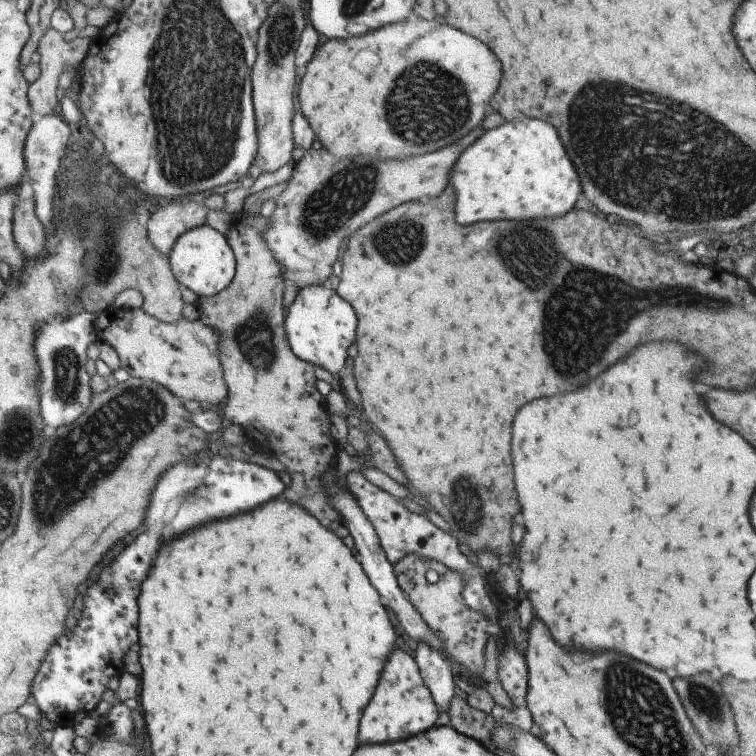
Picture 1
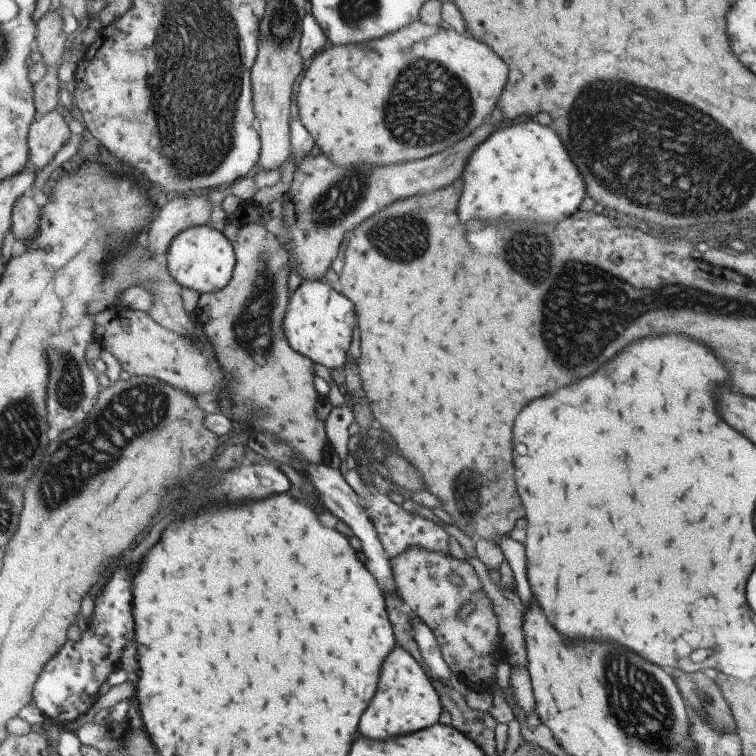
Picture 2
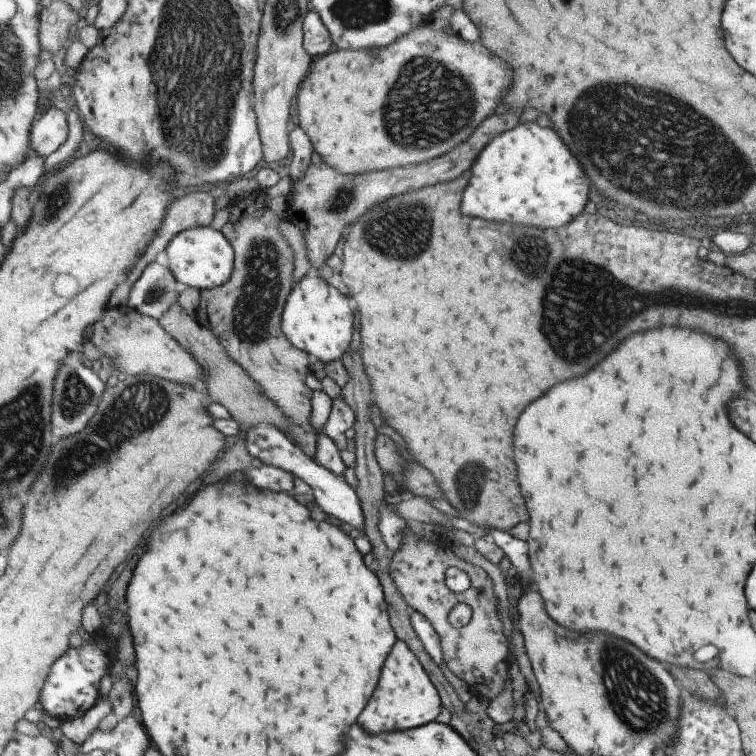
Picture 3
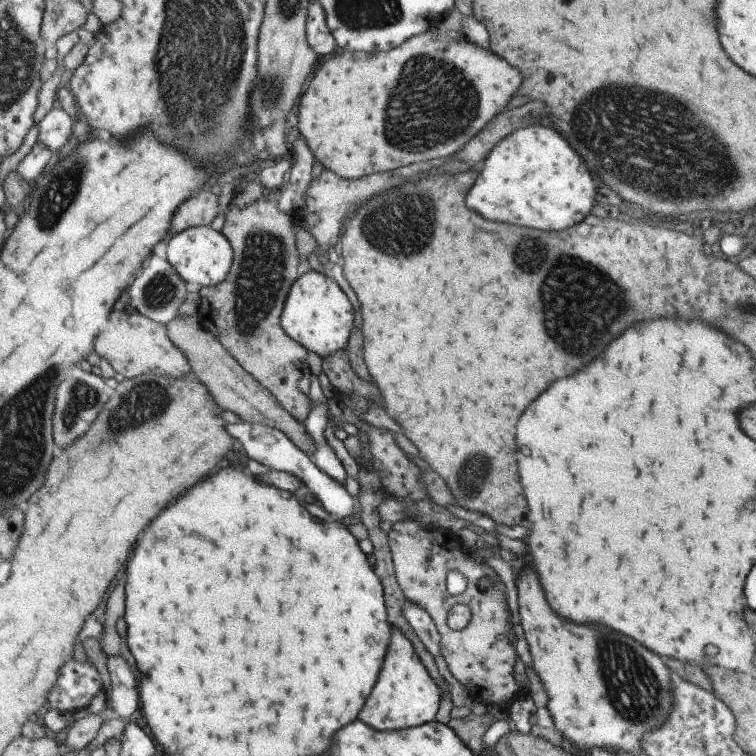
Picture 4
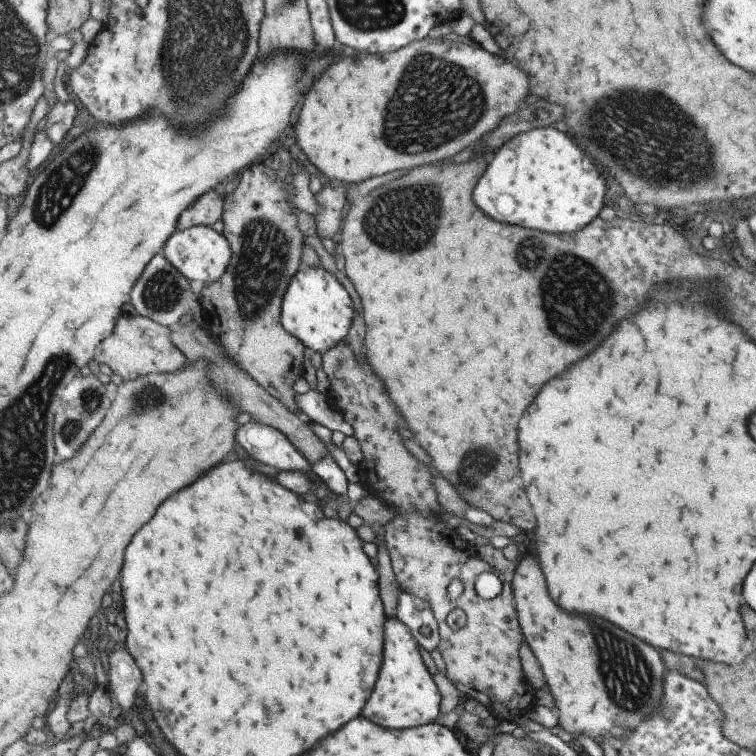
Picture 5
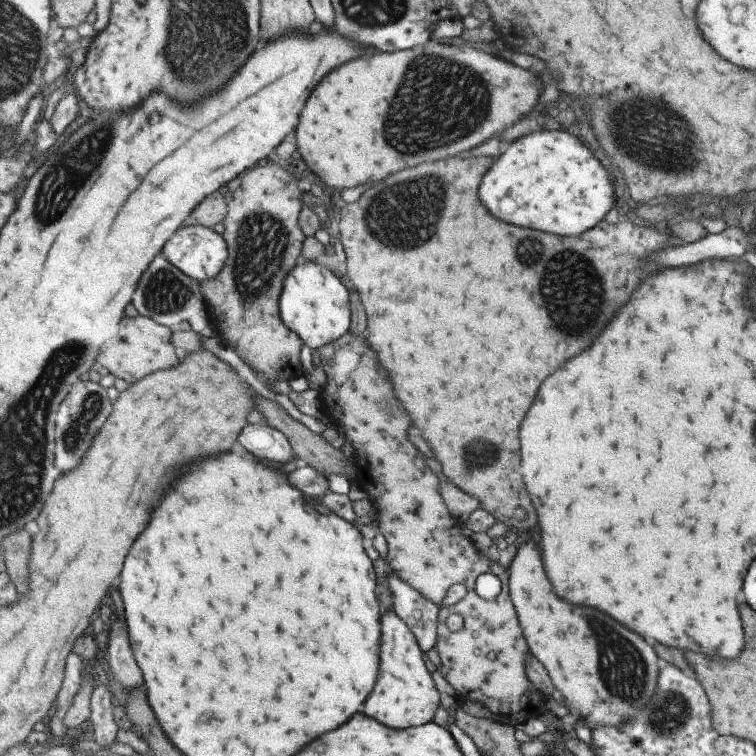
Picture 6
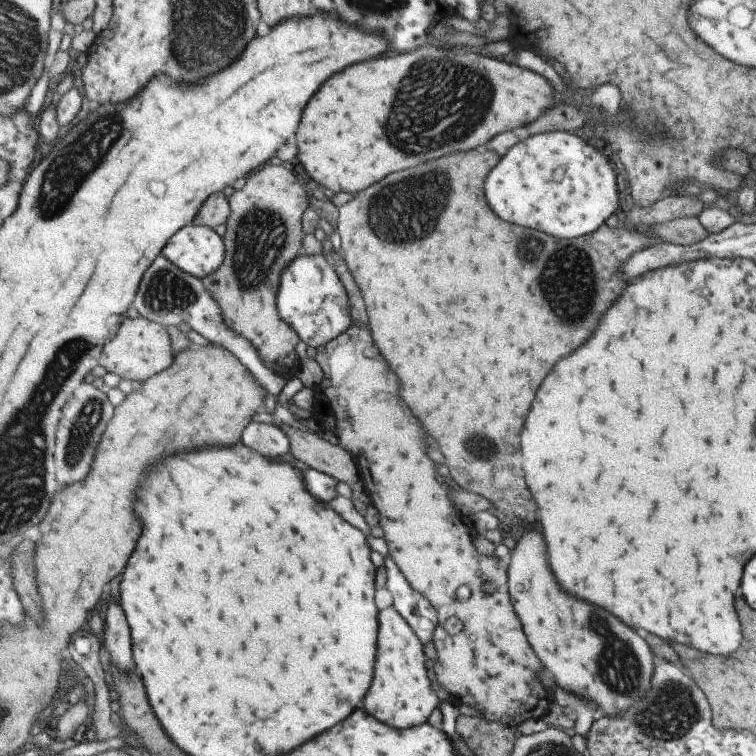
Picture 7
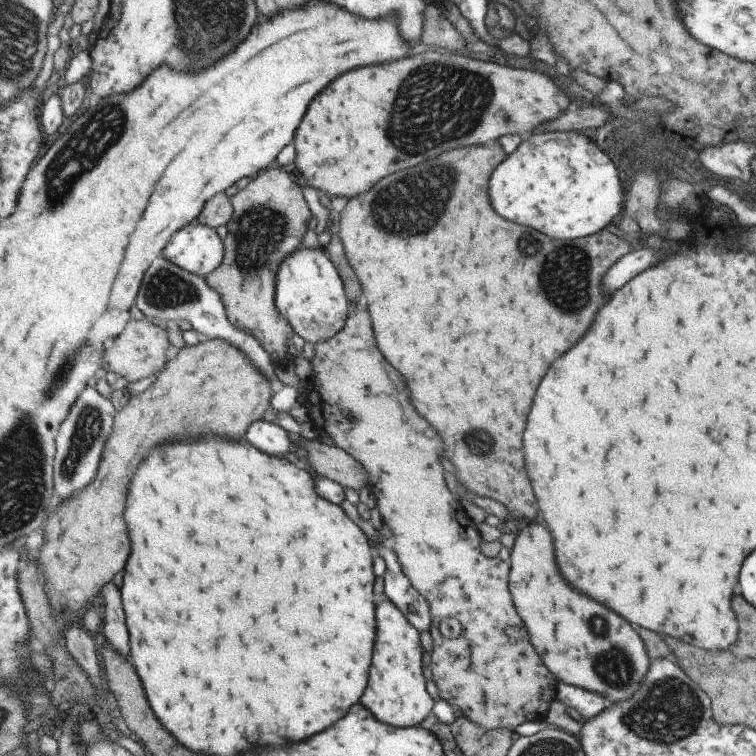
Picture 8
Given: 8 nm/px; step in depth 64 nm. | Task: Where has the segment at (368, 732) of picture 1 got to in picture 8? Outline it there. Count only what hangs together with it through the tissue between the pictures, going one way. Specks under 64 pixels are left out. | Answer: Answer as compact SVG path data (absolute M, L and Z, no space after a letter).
M389 598L379 603L377 614L379 634L371 662L371 688L367 688L367 696L363 696L363 704L387 724L396 727L419 726L433 713L438 699L427 690L427 679L423 670L424 649L419 630Z

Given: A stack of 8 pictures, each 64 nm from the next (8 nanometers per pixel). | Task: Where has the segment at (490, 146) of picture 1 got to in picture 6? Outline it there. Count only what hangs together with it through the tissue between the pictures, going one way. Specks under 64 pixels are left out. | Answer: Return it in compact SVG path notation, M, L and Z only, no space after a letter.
M562 129L533 132L503 147L502 154L483 177L479 196L493 216L509 224L529 226L561 236L581 236L597 224L603 223L603 218L617 202L615 182L611 182L613 178L609 178L607 170L593 153L593 150L587 148L586 143L583 144L582 138L577 138Z

